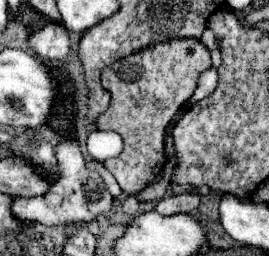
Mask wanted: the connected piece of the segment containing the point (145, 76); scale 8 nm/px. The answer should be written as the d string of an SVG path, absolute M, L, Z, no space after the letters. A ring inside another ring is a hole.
M168 40L152 44L104 68L102 86L110 92L110 106L98 116L98 128L112 130L124 140L122 154L106 160L104 166L126 194L138 194L160 174L166 160L166 126L190 100L196 80L206 68L210 68L210 50L200 40Z

